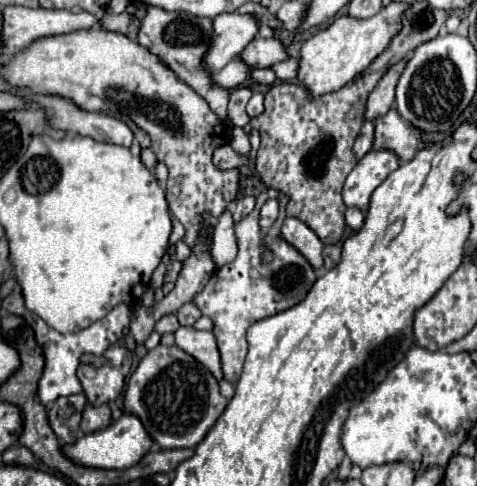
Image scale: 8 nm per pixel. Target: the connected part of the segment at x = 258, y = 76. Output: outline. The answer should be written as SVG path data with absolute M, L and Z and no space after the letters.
M256 69L250 73L250 81L256 85L272 85L274 73L272 73L272 69Z

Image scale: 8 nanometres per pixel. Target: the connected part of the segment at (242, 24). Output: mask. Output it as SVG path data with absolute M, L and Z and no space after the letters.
M224 13L214 17L212 27L214 27L212 45L206 51L202 63L214 75L226 63L238 57L240 51L244 51L244 47L256 37L258 21L252 15Z

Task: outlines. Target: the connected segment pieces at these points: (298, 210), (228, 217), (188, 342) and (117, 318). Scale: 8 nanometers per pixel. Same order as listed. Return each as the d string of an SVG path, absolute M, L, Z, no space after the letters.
M424 1L412 3L402 13L402 29L370 63L370 67L354 79L354 83L316 99L308 97L304 87L290 83L280 83L266 91L264 111L250 121L250 127L260 133L256 173L268 189L276 189L288 197L286 215L304 221L324 245L340 243L346 235L346 205L340 193L348 173L358 163L352 153L352 143L364 123L368 95L392 65L404 59L418 45L434 39L444 21L446 11L438 11Z
M226 209L216 227L214 227L214 237L212 237L212 257L216 265L224 265L230 263L236 257L236 241L232 239L232 213L230 209Z
M180 327L174 333L176 345L190 353L198 363L202 363L218 381L222 381L220 353L216 345L216 337L212 331L196 331L192 327Z
M14 291L12 295L8 295L2 303L2 307L14 315L20 315L26 323L30 323L30 327L34 329L36 333L36 341L38 345L44 349L44 371L42 371L42 377L38 381L38 399L44 407L48 407L52 401L56 401L58 397L68 397L68 395L74 395L74 393L80 393L82 391L82 385L78 381L78 375L76 375L76 369L80 365L80 355L84 353L94 353L94 355L102 355L110 345L116 345L120 339L122 339L122 329L128 327L128 319L130 319L130 309L128 305L116 305L106 317L98 319L96 323L92 323L88 329L84 331L78 331L78 333L58 333L54 329L50 329L36 313L28 311L24 307L24 299L18 291Z

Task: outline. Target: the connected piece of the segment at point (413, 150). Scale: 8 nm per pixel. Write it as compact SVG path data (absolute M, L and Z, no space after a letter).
M396 107L380 115L374 121L374 125L376 125L374 149L390 149L402 159L402 163L412 161L420 151L418 137L414 137L414 131L404 123Z

